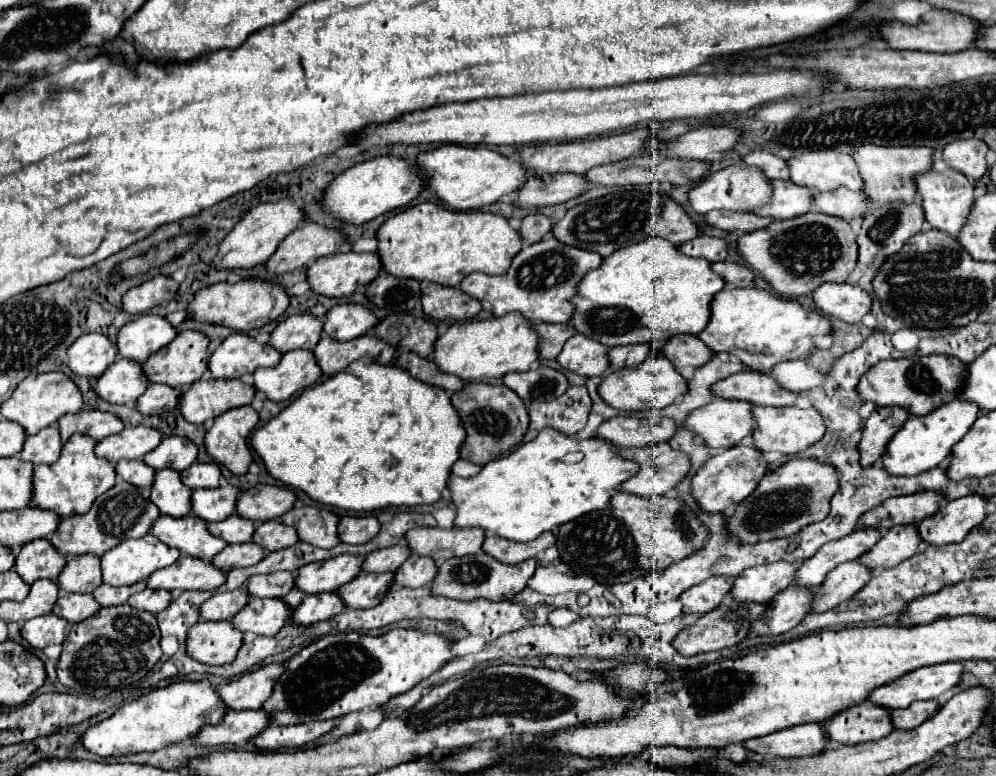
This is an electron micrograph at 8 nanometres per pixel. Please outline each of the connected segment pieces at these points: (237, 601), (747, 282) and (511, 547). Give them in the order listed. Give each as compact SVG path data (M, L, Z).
M236 589L236 591L226 591L210 597L206 603L200 607L202 621L224 621L232 619L232 615L238 615L240 609L248 605L250 593L248 589Z
M720 261L712 265L718 275L724 277L726 283L732 283L736 287L750 287L754 283L754 273L746 265L732 263L732 261Z
M550 531L540 535L540 539L536 539L536 543L512 543L510 539L500 539L494 535L494 537L486 537L482 551L492 555L494 559L498 559L500 563L514 565L514 563L540 555L544 549L552 547L554 543L556 543L556 537Z

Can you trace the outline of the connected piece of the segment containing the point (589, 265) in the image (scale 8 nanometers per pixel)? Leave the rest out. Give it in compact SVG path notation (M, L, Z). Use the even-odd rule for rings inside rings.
M548 235L548 239L524 247L512 259L506 275L472 273L464 279L464 283L460 283L460 287L472 297L492 303L494 317L520 311L532 323L570 323L576 311L570 299L578 295L578 283L588 271L598 269L602 261L604 259L592 251L582 251L578 247L560 243L554 239L554 235Z

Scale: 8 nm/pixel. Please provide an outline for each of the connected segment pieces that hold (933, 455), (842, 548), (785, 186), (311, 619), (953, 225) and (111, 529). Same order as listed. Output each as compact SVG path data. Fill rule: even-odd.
M954 399L928 415L910 417L888 443L886 453L882 455L882 465L892 475L918 475L922 471L938 467L950 455L952 447L966 435L966 431L970 431L978 415L980 407L974 401Z
M858 527L852 531L852 535L826 543L812 559L802 563L796 573L796 583L804 587L818 587L840 563L860 559L864 553L868 553L880 541L880 535L880 529L876 527Z
M772 181L774 195L766 207L756 209L756 215L772 215L776 219L792 219L810 211L814 191L792 181Z
M316 593L306 595L302 605L294 611L292 623L300 625L312 625L318 621L328 621L334 615L344 611L344 601L336 597L336 593Z
M932 169L932 171L926 171L924 175L918 175L916 185L918 185L918 193L922 197L926 221L934 229L940 229L940 231L956 237L962 231L962 227L968 223L968 215L970 215L972 205L974 205L974 183L970 183L958 171L948 169L946 173L936 173Z
M118 477L116 485L108 489L104 495L100 495L88 513L64 517L50 541L58 551L62 551L68 557L82 555L82 553L92 553L100 557L108 549L116 547L118 543L126 539L144 537L152 529L158 517L160 517L160 511L150 501L150 487L136 487Z

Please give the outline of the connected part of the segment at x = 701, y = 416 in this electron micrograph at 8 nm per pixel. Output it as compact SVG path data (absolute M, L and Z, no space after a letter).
M716 397L712 403L692 411L684 423L712 449L728 449L754 431L752 403Z

